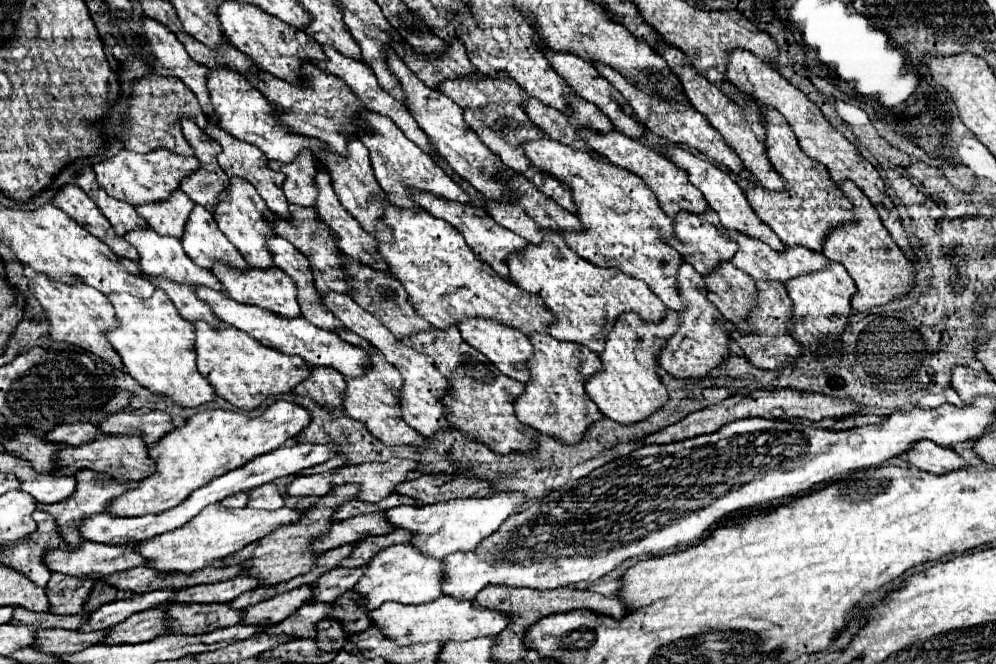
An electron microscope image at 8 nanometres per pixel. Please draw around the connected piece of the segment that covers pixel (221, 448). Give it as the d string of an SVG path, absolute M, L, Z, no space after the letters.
M275 401L263 409L257 417L247 417L239 411L229 409L207 409L199 411L183 427L169 431L161 437L151 449L149 455L155 459L157 469L151 477L143 479L133 491L117 497L109 503L107 513L117 517L137 517L147 513L163 513L183 499L187 499L195 489L207 485L211 479L225 475L233 469L245 465L261 453L269 453L281 445L291 443L301 431L303 425L311 421L309 412L293 401Z

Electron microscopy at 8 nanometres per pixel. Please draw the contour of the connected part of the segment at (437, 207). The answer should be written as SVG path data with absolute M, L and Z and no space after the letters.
M409 189L409 195L413 197L413 201L421 207L425 207L433 217L439 217L443 221L447 221L449 225L453 225L467 241L467 245L473 249L473 253L477 253L487 265L491 265L503 279L509 277L509 269L505 265L505 259L519 251L521 247L527 245L527 241L523 237L519 237L517 233L497 225L487 213L483 213L483 209L475 207L475 205L465 205L465 203L457 203L457 201L449 201L449 199L441 199L429 191L419 191L419 189Z

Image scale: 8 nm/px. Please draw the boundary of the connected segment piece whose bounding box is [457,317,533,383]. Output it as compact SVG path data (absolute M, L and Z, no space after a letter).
M465 317L465 321L459 321L457 323L459 327L459 333L461 337L471 345L475 347L477 351L481 351L491 363L495 363L495 367L517 379L517 381L527 381L529 379L529 373L525 371L525 361L531 357L533 353L533 345L529 343L527 335L523 335L519 329L513 329L513 327L507 327L507 325L501 325L499 321L493 321L493 319L483 319L483 317Z

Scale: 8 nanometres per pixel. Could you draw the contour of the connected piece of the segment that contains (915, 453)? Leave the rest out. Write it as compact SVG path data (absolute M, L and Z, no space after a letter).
M919 441L917 445L913 445L913 449L909 449L909 453L903 453L899 457L921 471L937 475L967 467L967 463L951 447L933 445L933 441Z

